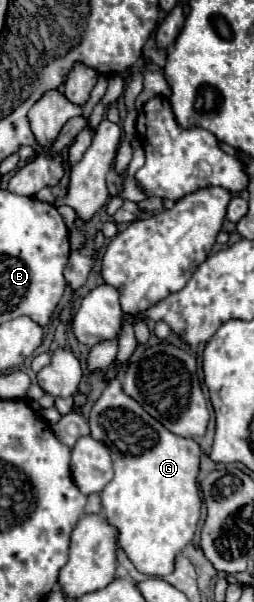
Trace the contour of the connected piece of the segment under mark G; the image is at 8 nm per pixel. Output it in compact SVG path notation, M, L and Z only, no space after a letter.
M128 316L124 324L124 332L120 338L120 350L114 362L116 376L110 380L102 396L92 406L88 424L92 430L92 438L102 442L112 456L114 462L114 478L102 490L102 514L110 526L118 530L116 542L132 560L132 564L148 576L166 576L174 570L174 558L182 552L182 548L192 540L196 532L196 524L200 518L200 496L198 496L198 466L200 466L200 446L192 438L182 438L166 430L158 420L154 420L134 398L126 396L120 384L120 376L124 366L120 362L128 362L132 352L136 350L134 330L130 326Z

